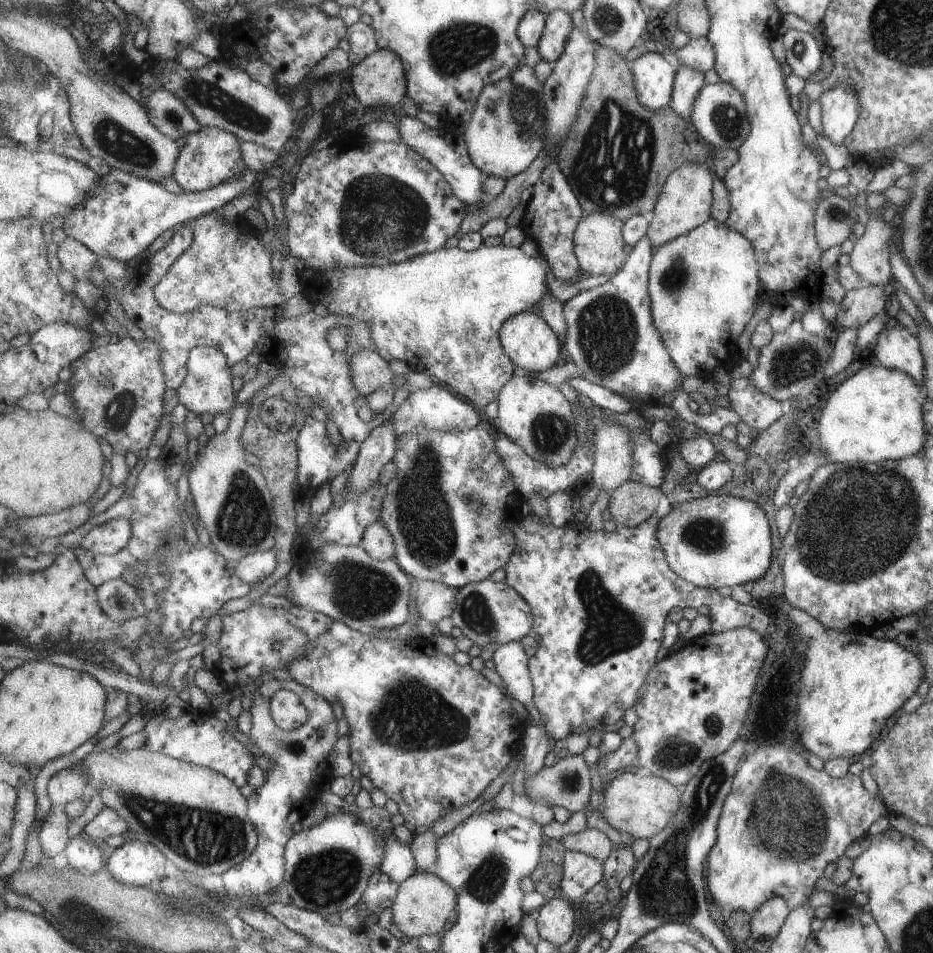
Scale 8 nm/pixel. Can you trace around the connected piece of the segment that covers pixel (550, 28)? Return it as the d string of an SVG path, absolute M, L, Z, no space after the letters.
M558 9L548 15L543 37L537 46L537 51L543 61L555 62L565 53L569 34L573 33L573 18L571 13Z

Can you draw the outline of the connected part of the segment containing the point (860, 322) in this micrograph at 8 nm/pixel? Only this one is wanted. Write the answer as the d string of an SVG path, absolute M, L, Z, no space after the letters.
M864 285L862 288L845 292L839 303L839 310L835 313L835 320L843 328L857 330L886 307L887 299L884 287Z

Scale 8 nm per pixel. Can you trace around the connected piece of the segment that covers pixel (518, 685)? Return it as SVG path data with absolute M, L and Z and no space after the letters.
M511 641L501 645L494 652L492 662L511 698L527 706L533 705L536 688L529 668L530 657L523 644Z

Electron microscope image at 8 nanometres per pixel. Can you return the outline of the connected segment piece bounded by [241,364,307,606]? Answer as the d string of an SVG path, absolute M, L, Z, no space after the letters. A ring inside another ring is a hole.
M275 365L277 368L281 369L281 375L277 376L275 380L272 380L268 388L265 388L263 392L258 392L251 401L253 402L253 407L251 412L249 412L249 424L247 429L243 430L241 434L241 442L248 454L255 455L260 460L259 467L265 474L265 478L268 479L269 489L272 491L272 496L274 503L276 504L276 512L278 517L278 530L276 533L275 546L277 548L277 568L275 572L268 576L261 583L253 584L251 592L247 594L248 606L251 606L253 602L256 602L263 595L267 594L268 588L275 585L276 582L283 579L283 577L288 576L291 570L294 568L294 564L291 559L291 548L293 548L293 541L297 534L297 508L295 508L295 501L298 498L297 492L297 476L299 476L299 454L297 440L299 439L301 430L306 422L306 416L303 414L304 408L298 408L295 406L299 394L291 380L287 378L284 371L284 365ZM273 397L281 397L281 402L279 404L287 404L287 406L292 406L294 410L294 418L291 426L285 432L283 430L275 430L273 427L270 412L266 411L263 404L267 400L271 400Z

